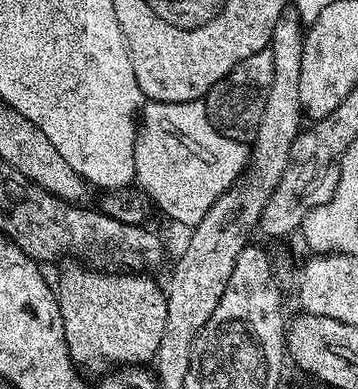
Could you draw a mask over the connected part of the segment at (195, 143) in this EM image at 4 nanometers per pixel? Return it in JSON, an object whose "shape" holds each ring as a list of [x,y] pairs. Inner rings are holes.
{"shape":[[[203,100],[170,103],[166,106],[165,113],[168,113],[165,117],[156,117],[152,121],[148,111],[144,111],[138,118],[134,143],[137,163],[135,184],[144,191],[157,210],[168,209],[170,220],[195,227],[202,215],[206,215],[206,211],[214,207],[217,199],[244,176],[250,157],[246,152],[245,142],[230,139],[212,126]]]}

